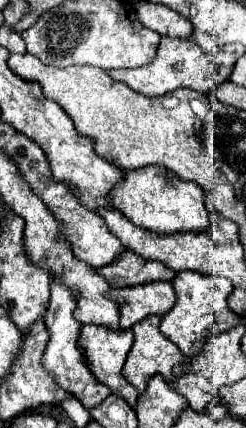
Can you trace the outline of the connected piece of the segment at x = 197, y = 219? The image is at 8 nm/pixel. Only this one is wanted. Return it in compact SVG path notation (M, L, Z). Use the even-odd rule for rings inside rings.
M158 164L144 166L142 170L126 170L122 180L110 190L110 204L118 208L132 224L156 234L204 232L214 220L206 210L202 188L194 182L180 180L174 172Z

